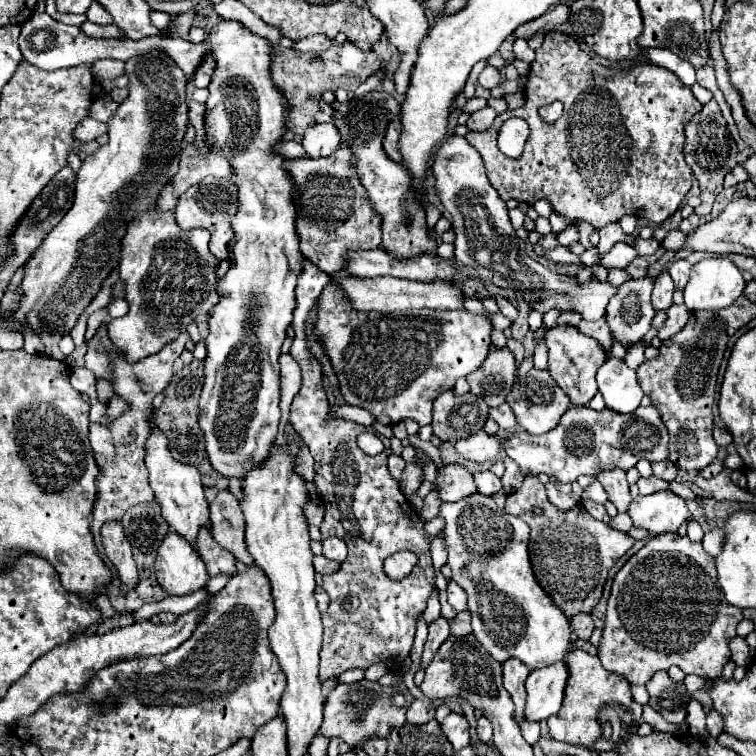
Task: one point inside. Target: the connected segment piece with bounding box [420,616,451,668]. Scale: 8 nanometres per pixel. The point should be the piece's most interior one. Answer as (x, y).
(441, 628)

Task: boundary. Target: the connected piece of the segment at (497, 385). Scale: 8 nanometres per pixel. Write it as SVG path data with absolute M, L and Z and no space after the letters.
M509 348L491 350L483 366L467 376L473 394L479 394L491 408L501 406L515 384L515 356Z

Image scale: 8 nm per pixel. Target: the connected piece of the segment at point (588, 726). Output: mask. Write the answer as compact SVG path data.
M571 650L565 658L567 664L567 686L563 706L557 714L547 718L549 732L559 742L581 744L593 750L617 750L627 738L637 734L641 724L643 706L633 700L631 684L627 678L615 672L607 672L597 656L587 654L585 650Z

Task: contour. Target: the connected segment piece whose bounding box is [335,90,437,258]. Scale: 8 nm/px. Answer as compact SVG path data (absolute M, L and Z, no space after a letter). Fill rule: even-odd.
M373 90L363 98L351 98L347 104L337 102L335 126L343 136L343 144L355 150L359 180L363 180L371 202L383 218L383 248L397 258L411 258L427 250L435 254L437 244L427 238L426 212L419 210L419 206L415 206L415 198L411 198L411 180L407 178L407 170L383 154L383 128L387 128L387 122L397 114L399 102L383 90Z

